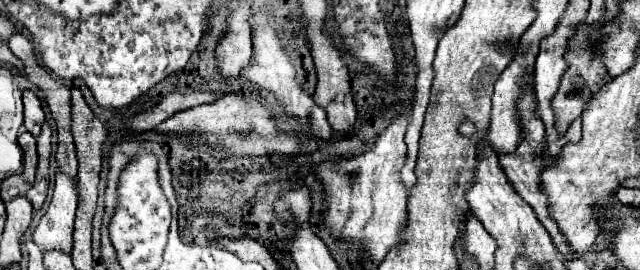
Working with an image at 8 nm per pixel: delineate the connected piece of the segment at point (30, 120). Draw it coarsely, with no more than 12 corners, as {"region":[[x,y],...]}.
{"region":[[24,90],[24,126],[38,136],[44,110],[32,90]]}

